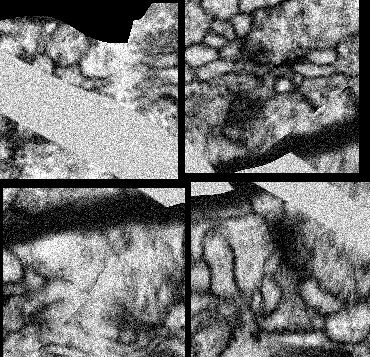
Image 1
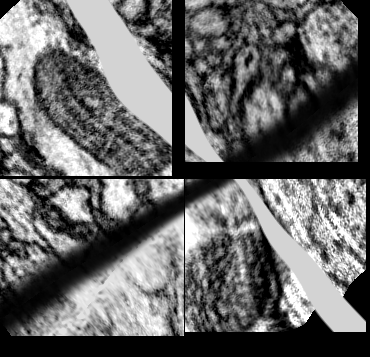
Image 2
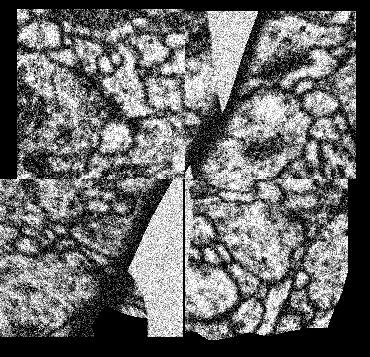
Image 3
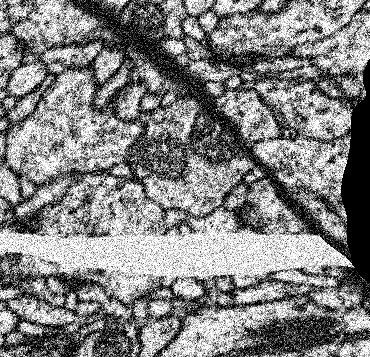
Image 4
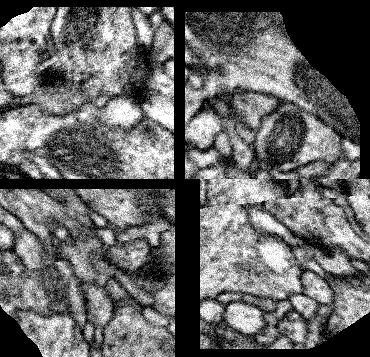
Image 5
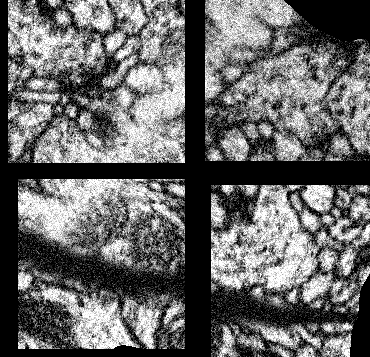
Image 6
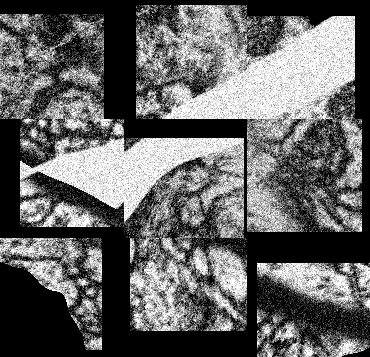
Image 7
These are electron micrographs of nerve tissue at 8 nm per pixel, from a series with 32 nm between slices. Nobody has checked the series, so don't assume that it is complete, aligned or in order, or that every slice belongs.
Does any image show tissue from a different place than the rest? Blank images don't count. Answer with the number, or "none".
2

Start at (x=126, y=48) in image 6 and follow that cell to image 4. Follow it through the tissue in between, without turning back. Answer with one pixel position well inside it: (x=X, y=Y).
(x=191, y=27)

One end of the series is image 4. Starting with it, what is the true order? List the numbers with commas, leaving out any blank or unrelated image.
4, 6, 1, 5, 3, 7

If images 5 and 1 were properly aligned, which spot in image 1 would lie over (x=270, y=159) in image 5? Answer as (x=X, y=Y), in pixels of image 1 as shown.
(x=156, y=350)

